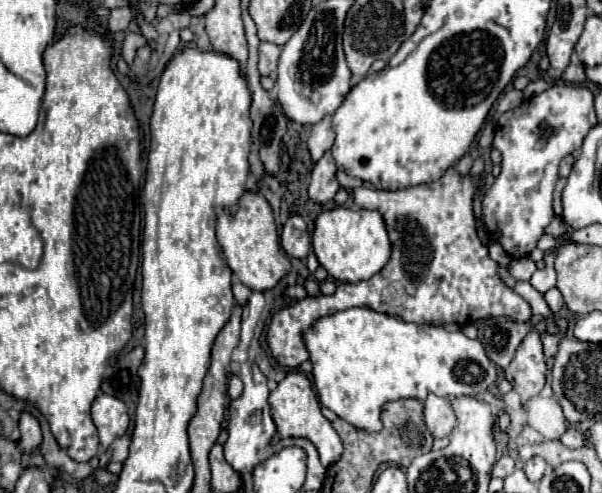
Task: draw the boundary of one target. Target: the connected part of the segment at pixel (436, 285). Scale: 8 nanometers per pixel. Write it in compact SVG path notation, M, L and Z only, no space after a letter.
M448 168L446 174L424 186L384 192L384 190L370 190L370 188L354 188L352 200L360 208L378 210L384 220L392 242L392 258L390 262L374 274L370 280L356 282L356 284L338 284L336 292L330 296L318 294L318 296L306 296L304 300L294 302L292 306L286 306L278 310L268 326L266 342L274 356L274 360L280 366L298 368L304 360L308 360L308 352L302 340L302 332L320 316L346 310L352 306L368 306L376 312L384 314L398 314L406 322L414 324L426 324L426 322L454 322L454 324L474 324L480 318L496 318L496 316L508 316L518 322L528 322L532 312L530 304L520 298L516 292L504 286L504 282L498 276L498 264L488 256L488 248L478 240L476 226L474 226L474 212L472 212L472 196L476 190L476 180L472 176L460 176L454 168Z

